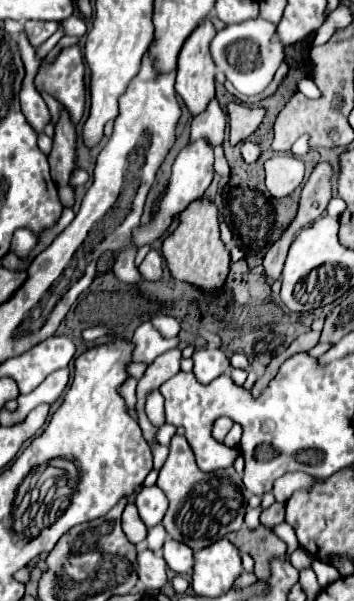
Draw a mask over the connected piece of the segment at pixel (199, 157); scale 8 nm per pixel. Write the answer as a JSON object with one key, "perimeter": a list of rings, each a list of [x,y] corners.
{"perimeter":[[[201,140],[201,142],[191,142],[187,144],[175,164],[173,164],[173,174],[171,174],[171,180],[169,180],[169,188],[159,204],[159,212],[157,212],[157,218],[153,218],[147,226],[139,226],[135,232],[133,232],[133,240],[137,244],[137,248],[141,248],[143,244],[151,244],[155,238],[159,238],[167,228],[169,224],[173,222],[173,216],[179,214],[181,210],[185,210],[185,206],[197,198],[201,198],[207,190],[207,186],[211,184],[213,180],[213,162],[215,162],[215,156],[213,156],[213,146],[209,146],[209,142]]]}

